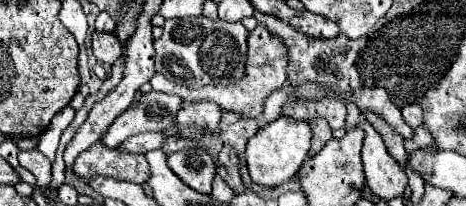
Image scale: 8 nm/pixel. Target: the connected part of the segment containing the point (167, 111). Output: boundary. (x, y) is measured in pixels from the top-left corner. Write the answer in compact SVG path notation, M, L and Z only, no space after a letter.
M157 91L141 95L141 99L135 101L131 109L121 113L121 117L113 121L107 135L103 137L103 143L115 149L131 135L139 135L145 131L157 131L167 137L179 137L177 113L181 105L183 101L175 95L165 95Z

